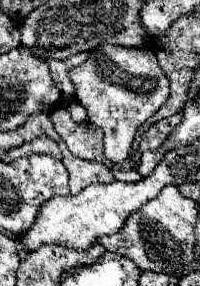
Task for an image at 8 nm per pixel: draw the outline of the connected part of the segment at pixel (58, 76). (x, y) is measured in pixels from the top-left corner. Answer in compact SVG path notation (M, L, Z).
M80 53L80 55L70 57L68 61L66 61L66 59L64 59L64 61L50 61L50 75L52 75L52 79L54 79L54 83L56 83L56 87L58 87L61 93L74 94L74 86L68 84L68 71L70 71L72 67L80 65L84 57L88 57L88 55L86 55L86 53Z

